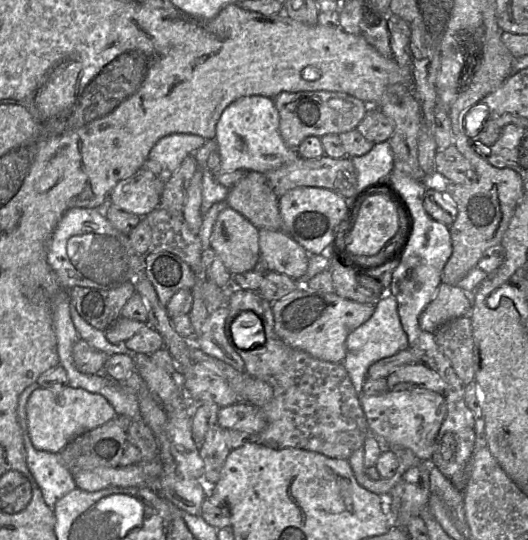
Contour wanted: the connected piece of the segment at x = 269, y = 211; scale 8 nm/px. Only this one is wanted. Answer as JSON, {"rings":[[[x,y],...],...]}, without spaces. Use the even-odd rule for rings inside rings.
{"rings":[[[249,171],[229,189],[226,201],[257,229],[282,230],[278,198],[265,174]]]}

